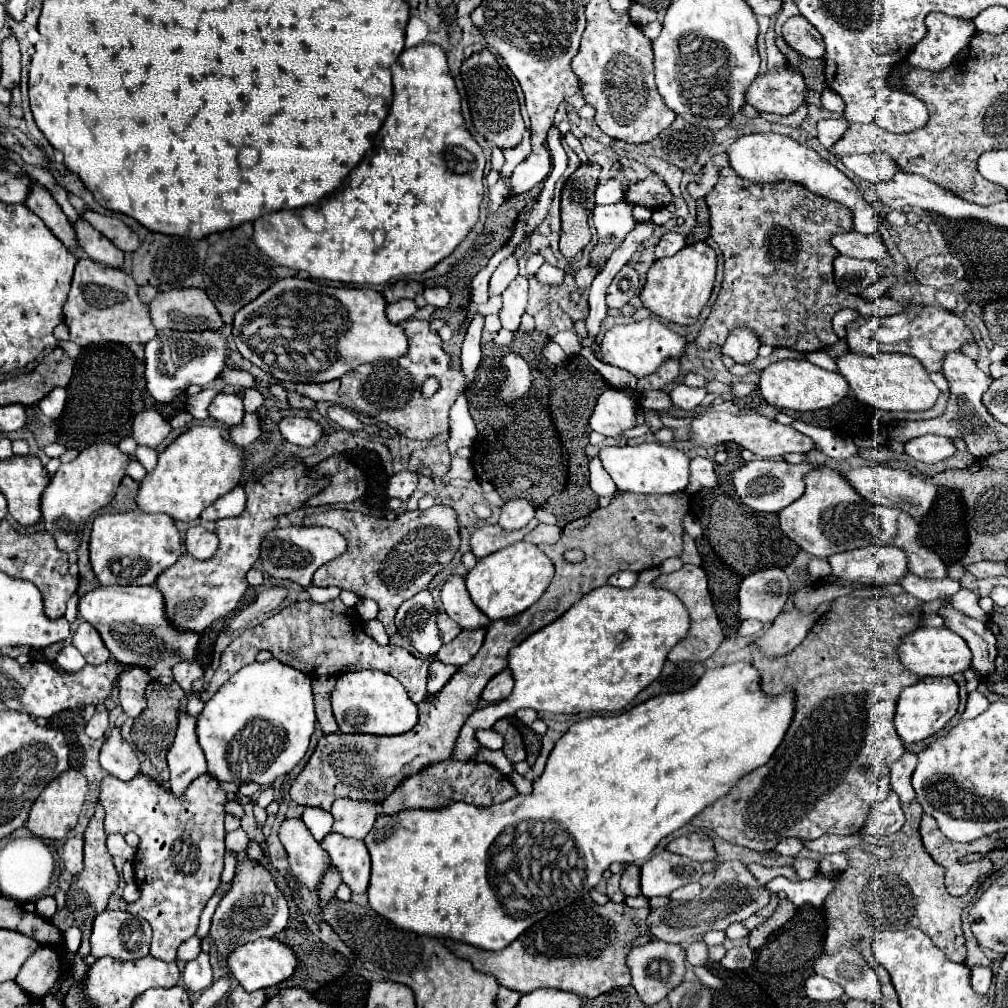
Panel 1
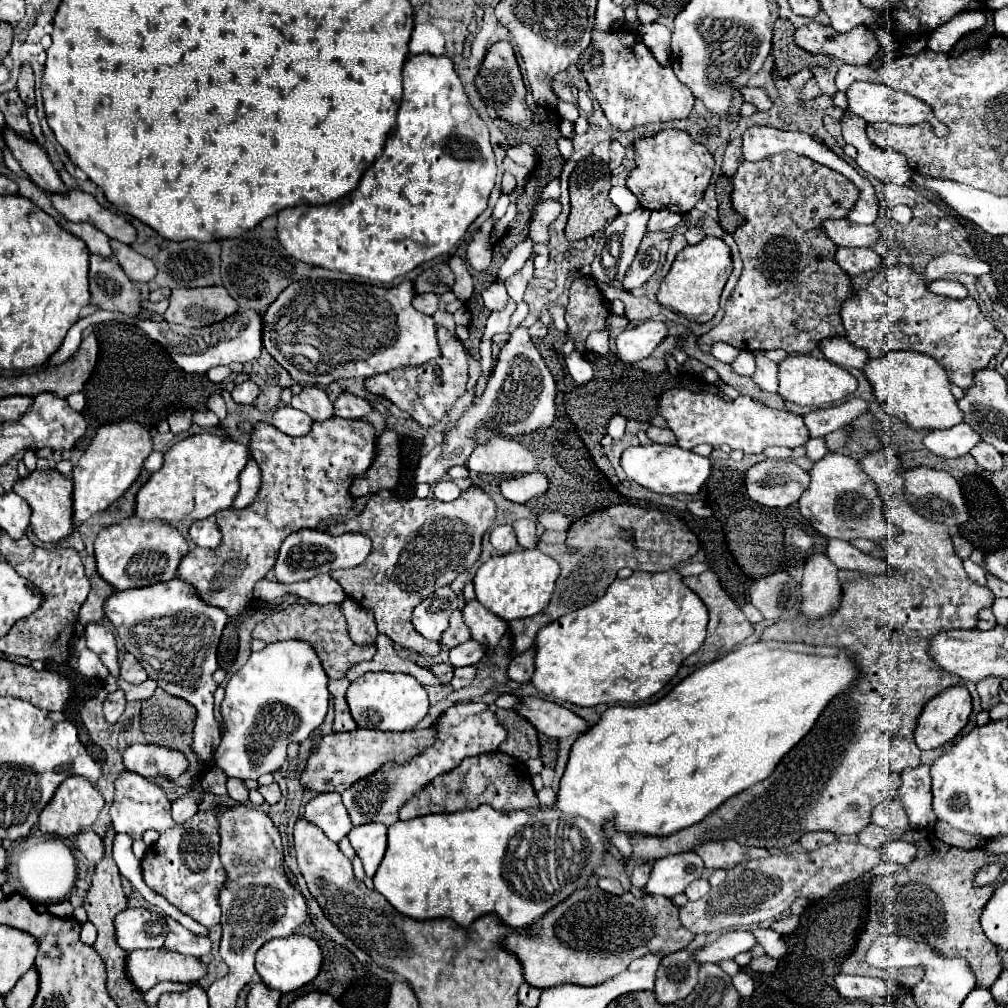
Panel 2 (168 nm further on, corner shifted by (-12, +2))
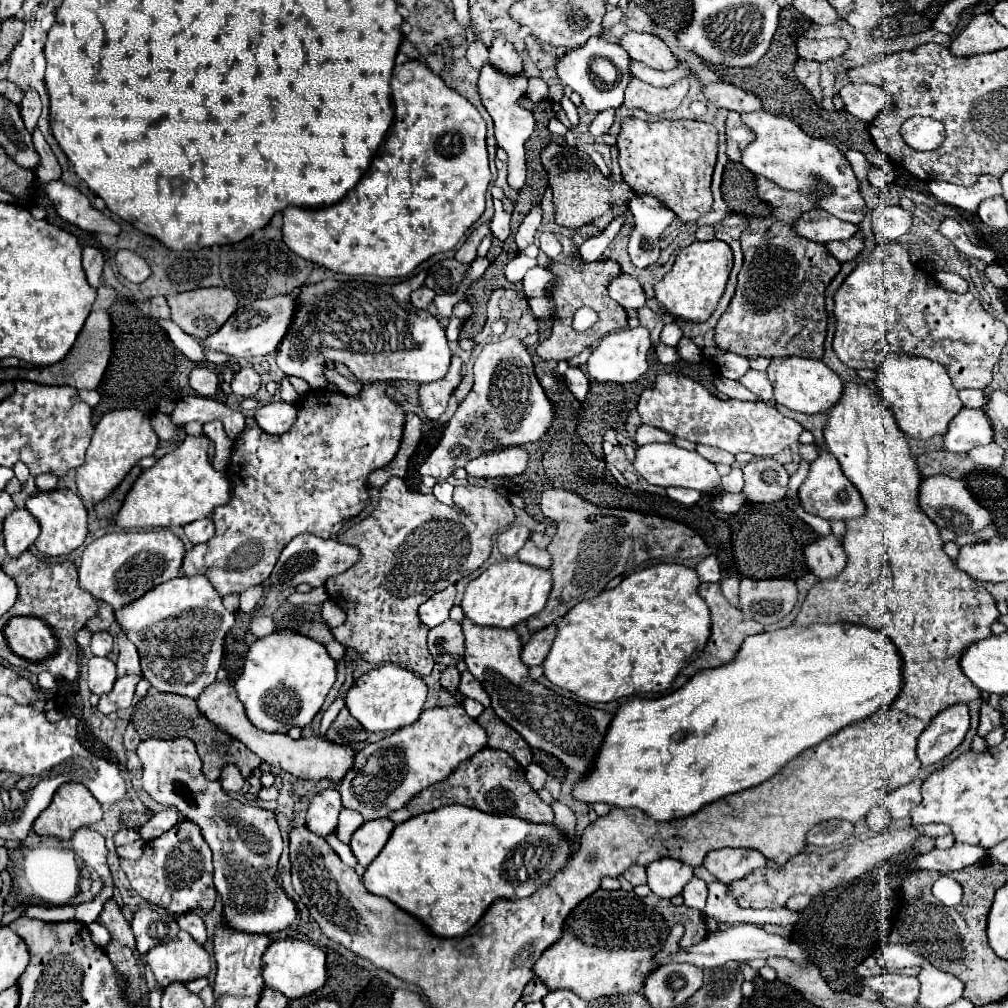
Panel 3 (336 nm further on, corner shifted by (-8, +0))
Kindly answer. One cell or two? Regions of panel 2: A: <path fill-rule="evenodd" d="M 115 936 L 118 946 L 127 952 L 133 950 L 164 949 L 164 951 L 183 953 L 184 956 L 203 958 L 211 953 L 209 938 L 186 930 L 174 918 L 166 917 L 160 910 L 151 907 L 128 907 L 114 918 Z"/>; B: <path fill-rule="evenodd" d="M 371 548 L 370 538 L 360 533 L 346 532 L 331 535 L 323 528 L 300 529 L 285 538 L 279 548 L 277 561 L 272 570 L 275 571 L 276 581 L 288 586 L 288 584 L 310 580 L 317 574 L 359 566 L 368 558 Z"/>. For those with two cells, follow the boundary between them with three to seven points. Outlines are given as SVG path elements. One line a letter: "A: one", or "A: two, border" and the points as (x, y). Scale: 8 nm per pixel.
A: two, border (166, 917), (167, 932), (161, 946), (162, 948)
B: one

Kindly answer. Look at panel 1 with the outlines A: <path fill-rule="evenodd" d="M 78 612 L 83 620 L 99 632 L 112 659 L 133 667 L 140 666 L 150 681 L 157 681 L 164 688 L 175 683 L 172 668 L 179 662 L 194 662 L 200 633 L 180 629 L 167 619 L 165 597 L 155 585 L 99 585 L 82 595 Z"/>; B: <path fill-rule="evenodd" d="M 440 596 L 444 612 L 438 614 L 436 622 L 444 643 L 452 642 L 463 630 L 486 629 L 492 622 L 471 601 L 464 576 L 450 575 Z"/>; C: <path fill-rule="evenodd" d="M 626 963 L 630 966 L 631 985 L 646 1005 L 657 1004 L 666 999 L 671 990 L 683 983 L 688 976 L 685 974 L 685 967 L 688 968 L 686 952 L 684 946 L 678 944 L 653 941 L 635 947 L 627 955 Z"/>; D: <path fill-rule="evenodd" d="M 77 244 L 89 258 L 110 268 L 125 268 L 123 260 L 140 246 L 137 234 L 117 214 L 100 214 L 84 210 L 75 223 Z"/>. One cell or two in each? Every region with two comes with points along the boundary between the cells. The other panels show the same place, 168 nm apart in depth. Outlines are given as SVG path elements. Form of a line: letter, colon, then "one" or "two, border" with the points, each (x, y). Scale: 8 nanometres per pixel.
A: one
B: two, border (444, 610), (459, 626), (461, 631)
C: one
D: two, border (80, 219), (87, 222), (127, 255)

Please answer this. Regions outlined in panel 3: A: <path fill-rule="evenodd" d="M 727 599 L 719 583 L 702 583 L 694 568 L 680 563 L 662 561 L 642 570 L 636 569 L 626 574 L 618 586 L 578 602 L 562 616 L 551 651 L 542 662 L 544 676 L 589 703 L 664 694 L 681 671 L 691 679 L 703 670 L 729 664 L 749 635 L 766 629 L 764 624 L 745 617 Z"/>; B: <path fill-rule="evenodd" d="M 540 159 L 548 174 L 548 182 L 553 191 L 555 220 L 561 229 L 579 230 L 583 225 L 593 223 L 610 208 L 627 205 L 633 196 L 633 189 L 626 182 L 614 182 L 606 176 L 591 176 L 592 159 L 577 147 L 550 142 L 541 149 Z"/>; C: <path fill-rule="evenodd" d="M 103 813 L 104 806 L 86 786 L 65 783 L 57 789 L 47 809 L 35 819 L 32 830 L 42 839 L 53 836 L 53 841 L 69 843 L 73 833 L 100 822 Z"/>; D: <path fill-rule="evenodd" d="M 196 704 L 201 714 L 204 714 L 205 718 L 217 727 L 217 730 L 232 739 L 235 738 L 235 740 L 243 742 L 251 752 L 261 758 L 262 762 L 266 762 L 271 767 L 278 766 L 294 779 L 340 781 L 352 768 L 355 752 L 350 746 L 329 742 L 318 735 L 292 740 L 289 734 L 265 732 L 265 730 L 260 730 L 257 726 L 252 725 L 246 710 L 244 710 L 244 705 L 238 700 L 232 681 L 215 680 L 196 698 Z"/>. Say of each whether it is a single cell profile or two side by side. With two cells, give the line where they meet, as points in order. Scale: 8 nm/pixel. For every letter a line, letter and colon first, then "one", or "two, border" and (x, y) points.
A: two, border (701, 582), (698, 592), (709, 610), (711, 620), (710, 635), (698, 656), (681, 670)
B: one
C: one
D: one

